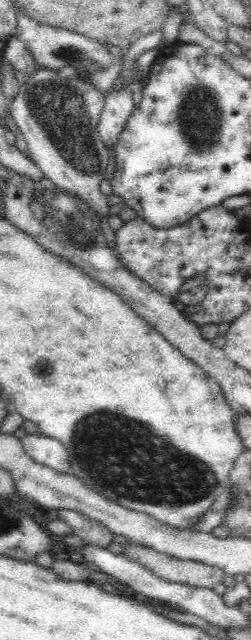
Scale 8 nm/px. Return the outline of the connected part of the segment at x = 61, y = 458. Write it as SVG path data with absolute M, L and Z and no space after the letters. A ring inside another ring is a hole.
M27 434L20 441L24 452L34 462L59 473L72 473L69 454L61 441L42 434Z

